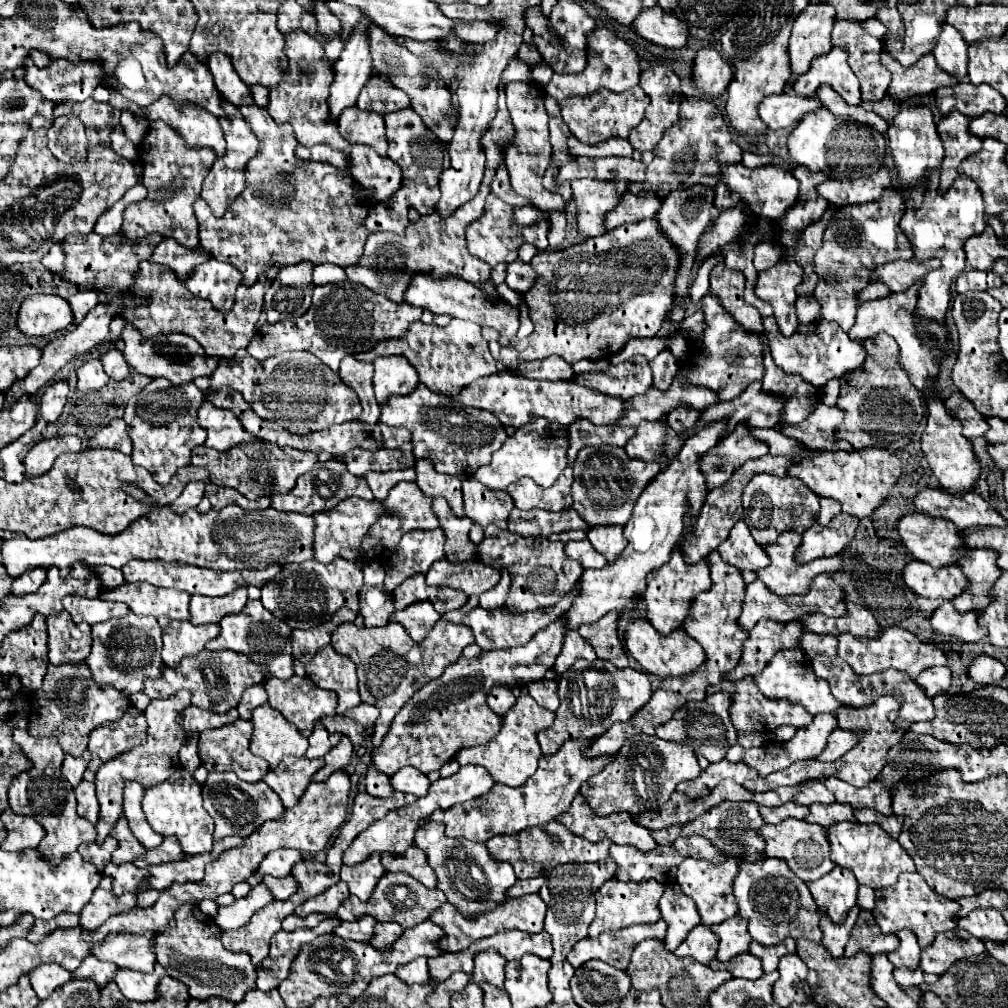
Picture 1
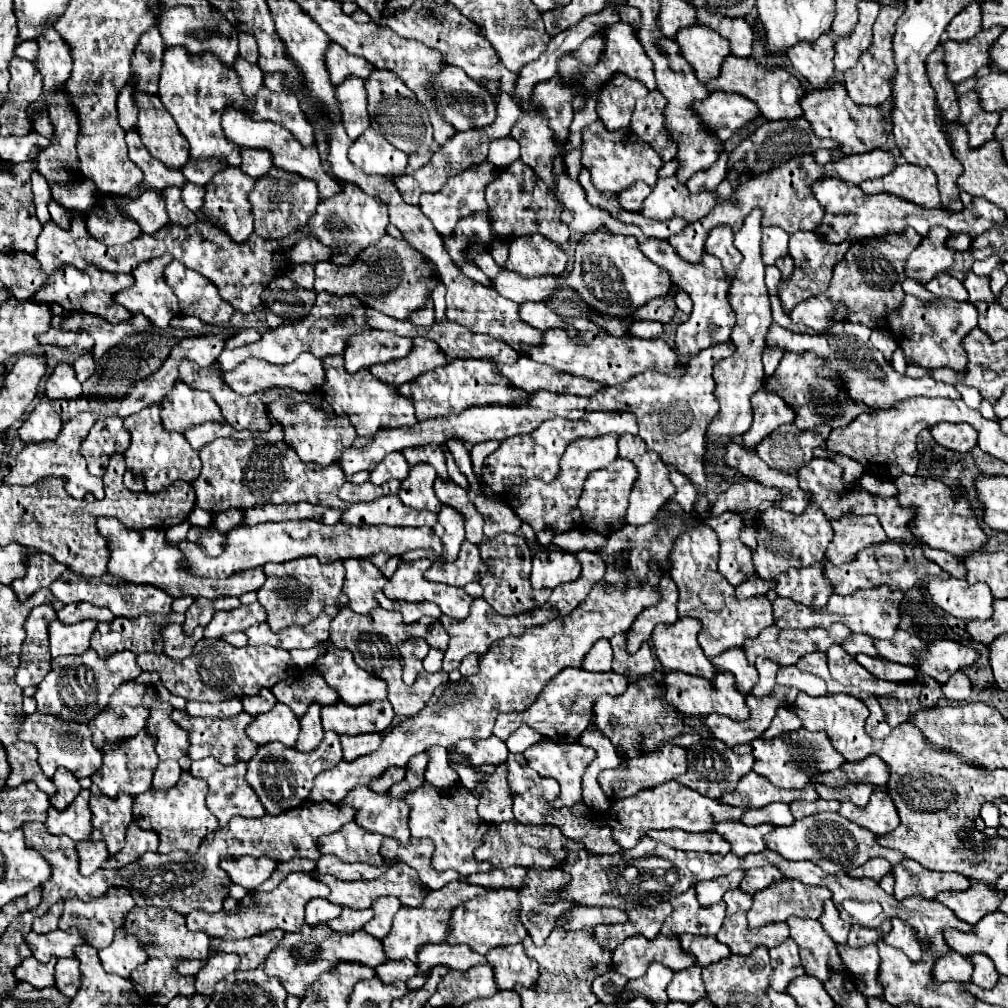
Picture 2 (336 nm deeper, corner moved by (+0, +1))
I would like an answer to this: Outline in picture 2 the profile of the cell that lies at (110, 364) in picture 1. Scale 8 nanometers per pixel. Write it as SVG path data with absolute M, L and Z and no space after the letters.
M86 352L86 354L82 354L82 356L74 362L74 370L76 370L76 378L78 378L80 382L86 382L86 380L94 374L94 370L96 370L96 360L92 358L90 352Z

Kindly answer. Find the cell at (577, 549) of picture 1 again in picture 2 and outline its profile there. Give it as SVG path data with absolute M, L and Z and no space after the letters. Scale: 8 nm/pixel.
M538 550L532 558L530 582L534 588L556 588L580 576L580 562L574 554L560 550Z

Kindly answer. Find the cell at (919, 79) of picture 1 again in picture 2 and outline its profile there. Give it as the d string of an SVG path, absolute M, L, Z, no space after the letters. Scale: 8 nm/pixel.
M1000 26L992 30L982 30L976 34L976 38L970 38L968 42L952 42L944 40L940 46L944 50L944 66L948 80L958 84L962 80L968 80L978 74L980 68L988 66L988 48L996 38L1002 34Z

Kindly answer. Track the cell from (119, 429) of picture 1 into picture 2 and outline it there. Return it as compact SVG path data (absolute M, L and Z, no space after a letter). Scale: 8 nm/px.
M118 416L98 420L88 438L82 442L80 452L88 462L88 470L94 474L96 470L104 470L108 464L108 458L116 452L124 452L130 444L130 434L122 426L122 420Z

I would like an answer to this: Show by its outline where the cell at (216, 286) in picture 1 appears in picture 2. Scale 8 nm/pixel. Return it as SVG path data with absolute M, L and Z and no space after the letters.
M172 260L164 270L164 278L178 296L182 314L196 316L212 326L226 326L234 316L234 306L220 298L216 286L184 264Z

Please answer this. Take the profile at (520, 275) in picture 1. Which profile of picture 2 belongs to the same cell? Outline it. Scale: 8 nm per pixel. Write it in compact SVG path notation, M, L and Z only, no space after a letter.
M542 234L520 236L510 244L510 256L504 270L516 272L524 278L556 276L566 266L566 254Z

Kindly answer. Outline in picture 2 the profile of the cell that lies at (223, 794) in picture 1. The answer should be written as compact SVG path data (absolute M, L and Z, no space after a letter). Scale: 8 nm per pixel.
M202 758L202 760L194 760L190 774L196 778L202 778L208 782L208 796L206 796L206 806L208 810L218 818L220 826L226 826L232 818L236 816L246 816L246 818L260 818L266 814L262 802L256 798L256 792L252 790L252 786L248 786L248 782L244 782L244 774L246 774L246 764L232 764L232 766L224 766L220 762L216 762L214 758Z

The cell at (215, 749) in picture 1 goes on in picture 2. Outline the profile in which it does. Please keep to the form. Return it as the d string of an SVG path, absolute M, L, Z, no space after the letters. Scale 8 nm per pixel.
M180 710L172 712L172 718L190 732L190 752L188 756L192 760L200 760L206 756L216 758L220 764L236 764L236 762L250 762L250 758L256 754L258 746L246 736L244 728L248 726L248 722L252 722L250 714L238 714L234 718L226 718L226 720L218 720L218 718L192 718L182 714Z

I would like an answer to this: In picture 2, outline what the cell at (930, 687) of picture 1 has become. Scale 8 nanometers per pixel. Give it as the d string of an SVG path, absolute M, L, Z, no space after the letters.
M958 670L956 674L952 674L952 678L948 678L948 682L942 684L942 694L948 700L964 702L972 694L972 682L970 682L970 678L962 670Z

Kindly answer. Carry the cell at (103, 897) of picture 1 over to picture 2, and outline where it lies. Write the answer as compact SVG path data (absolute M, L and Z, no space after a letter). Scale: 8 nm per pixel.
M112 888L106 896L92 902L66 900L64 914L60 916L60 928L78 928L94 948L110 946L114 932L122 926L126 914L136 906L126 890Z

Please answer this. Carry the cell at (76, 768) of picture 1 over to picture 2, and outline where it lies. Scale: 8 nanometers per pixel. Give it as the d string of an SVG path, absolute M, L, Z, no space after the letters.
M34 712L34 714L26 716L24 724L20 726L18 736L20 736L24 742L32 742L32 744L38 748L38 752L40 752L38 762L40 762L42 772L44 772L48 778L52 778L54 772L56 772L60 766L64 766L66 770L70 770L76 778L92 776L92 774L100 768L100 750L96 750L96 748L92 746L92 740L90 740L92 734L90 734L90 730L88 730L86 724L74 724L74 722L66 724L66 722L62 722L60 718L44 716L44 714L40 714L40 712Z

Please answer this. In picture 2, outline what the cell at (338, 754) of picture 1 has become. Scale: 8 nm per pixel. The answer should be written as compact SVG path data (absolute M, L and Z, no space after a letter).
M377 732L356 736L340 736L343 759L352 762L352 760L356 760L356 758L360 758L364 754L374 752L380 746L380 740L382 740L382 736Z

